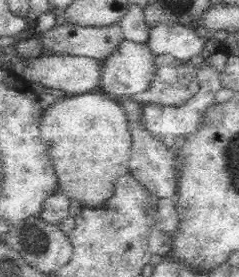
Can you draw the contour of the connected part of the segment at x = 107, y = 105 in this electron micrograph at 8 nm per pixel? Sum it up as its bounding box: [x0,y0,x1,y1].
[41,91,133,207]

